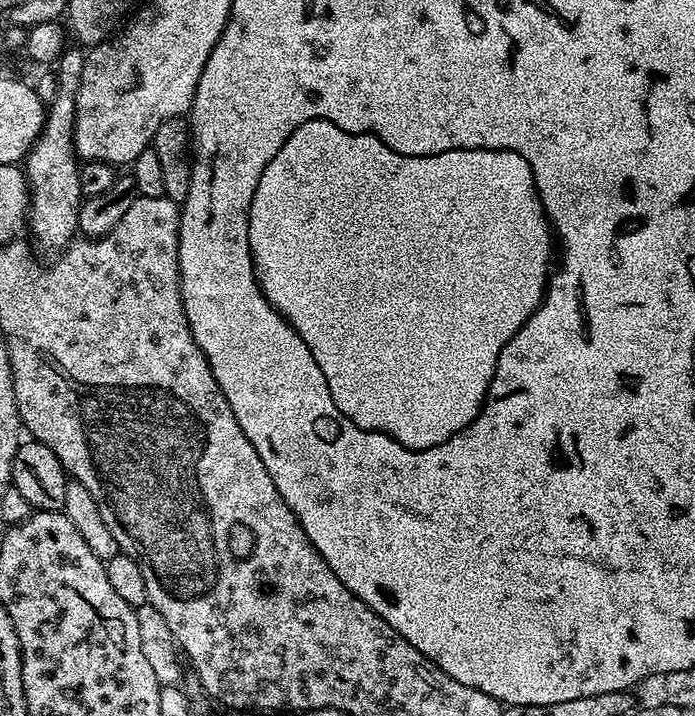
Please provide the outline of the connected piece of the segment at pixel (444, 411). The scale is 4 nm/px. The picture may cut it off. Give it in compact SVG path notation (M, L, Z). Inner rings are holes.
M329 120L302 122L296 127L294 134L290 134L290 138L286 138L286 142L282 142L282 150L278 150L278 154L274 154L274 158L270 158L270 162L266 162L266 170L262 170L262 178L258 178L258 186L254 190L254 198L250 202L248 241L252 251L252 265L256 267L256 280L264 291L264 297L300 335L302 342L306 342L310 354L314 354L314 362L318 362L318 370L322 370L322 378L330 390L330 398L334 398L334 406L338 406L338 410L342 410L345 421L351 427L353 424L356 427L353 429L359 430L361 433L383 434L387 439L398 442L398 446L409 448L415 452L434 450L434 446L442 446L442 442L459 436L465 428L470 427L478 418L480 409L484 406L484 401L488 399L488 385L492 383L498 366L498 358L502 354L506 342L510 342L510 338L514 338L514 334L518 334L520 327L536 313L536 307L544 300L550 279L548 263L551 260L553 263L554 260L554 232L549 225L547 214L544 213L544 207L534 182L534 174L530 170L526 158L522 158L522 154L507 152L501 148L455 148L454 150L439 152L433 156L407 156L390 150L390 146L383 144L376 136L347 132L338 126L334 126L334 122Z

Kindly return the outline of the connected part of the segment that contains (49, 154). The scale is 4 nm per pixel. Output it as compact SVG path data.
M72 46L65 47L60 54L59 60L54 65L57 80L56 97L46 105L42 130L22 161L24 174L28 178L28 191L30 193L30 215L26 221L27 227L30 232L32 228L33 238L42 247L56 248L55 250L67 248L77 235L79 210L82 203L80 195L80 170L82 164L76 154L74 134L76 133L76 95L78 94L78 86L82 86L85 53L79 47L76 48L72 48Z

